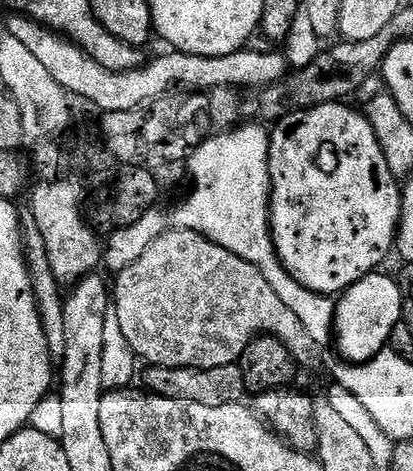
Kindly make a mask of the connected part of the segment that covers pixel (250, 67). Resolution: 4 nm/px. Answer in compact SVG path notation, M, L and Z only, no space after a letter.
M22 19L19 37L24 47L44 65L53 80L70 95L81 97L97 106L102 113L137 109L157 97L177 89L209 90L212 87L235 87L238 89L264 89L281 81L290 73L291 67L284 53L259 52L254 48L238 50L223 57L199 57L181 51L168 52L148 61L137 70L113 73L103 68L76 43L33 19Z

